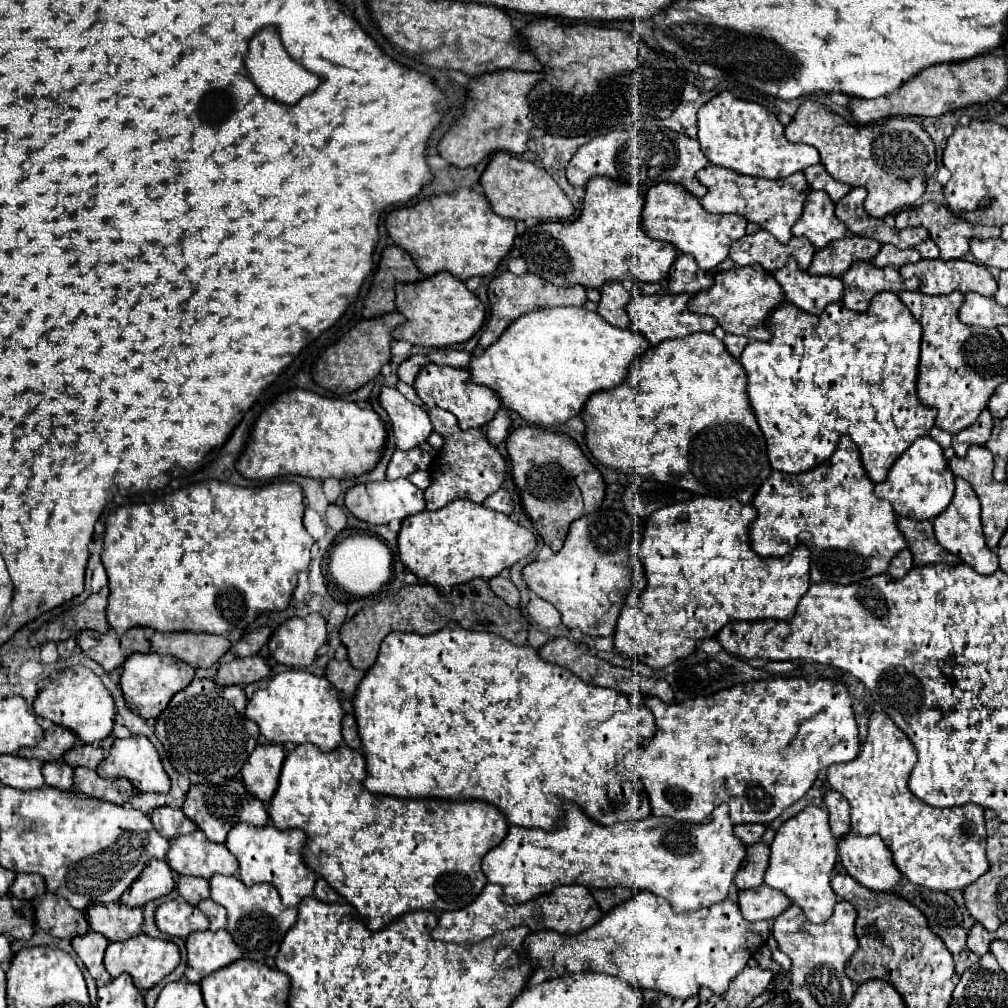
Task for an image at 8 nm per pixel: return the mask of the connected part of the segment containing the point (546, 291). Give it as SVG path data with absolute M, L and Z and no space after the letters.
M503 272L497 278L491 280L489 284L489 302L491 302L491 316L481 332L479 338L479 350L489 348L493 342L497 342L497 338L509 328L509 324L513 324L519 316L529 314L533 310L539 308L551 308L551 306L583 306L587 302L585 296L585 288L583 286L571 286L571 288L557 288L553 284L543 282L541 278L533 276L533 274L523 274L523 276L515 276L511 272Z

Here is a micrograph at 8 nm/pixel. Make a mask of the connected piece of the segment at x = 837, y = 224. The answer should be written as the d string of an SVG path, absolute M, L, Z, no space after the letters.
M811 190L803 204L803 216L793 226L793 236L805 236L819 250L829 242L845 238L845 224L835 216L835 204L823 190Z

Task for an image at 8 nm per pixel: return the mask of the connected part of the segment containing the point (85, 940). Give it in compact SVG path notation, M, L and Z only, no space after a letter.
M87 932L85 936L73 938L71 944L73 944L73 950L77 952L77 956L83 960L89 974L99 984L107 984L111 980L111 976L107 974L107 970L103 966L103 954L105 954L105 948L109 946L109 940L103 934Z

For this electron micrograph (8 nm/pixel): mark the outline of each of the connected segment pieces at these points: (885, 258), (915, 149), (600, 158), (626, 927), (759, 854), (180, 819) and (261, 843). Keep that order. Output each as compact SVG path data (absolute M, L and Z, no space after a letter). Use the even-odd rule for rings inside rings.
M883 244L881 250L879 250L879 254L877 254L871 262L873 262L873 266L879 266L879 268L883 268L883 266L887 266L887 264L899 268L899 266L903 266L903 264L917 262L919 258L921 258L921 256L919 256L919 252L917 252L915 248L901 250L901 248L897 248L897 246Z
M803 102L797 114L793 116L791 124L785 128L785 136L789 142L805 142L809 146L815 146L821 154L821 164L825 170L837 180L845 182L849 186L865 186L867 188L867 200L865 210L875 218L885 218L887 214L911 206L915 200L919 200L927 188L927 180L935 172L935 146L929 134L923 126L919 126L913 120L901 120L901 118L889 118L877 124L869 126L853 126L839 114L833 114L819 102Z
M655 128L649 132L609 132L605 136L593 138L581 146L581 150L577 150L577 154L569 160L567 180L573 186L585 186L595 176L607 176L621 184L637 186L643 194L657 182L677 182L679 186L685 186L685 190L689 190L693 196L701 198L707 188L697 182L695 174L707 164L709 160L699 150L697 140L685 134L677 134L669 128Z
M637 892L631 900L615 906L601 922L583 932L531 932L525 946L537 962L537 968L527 986L533 988L569 972L589 970L619 976L633 986L637 984L641 990L659 990L673 998L697 996L701 986L711 988L715 994L725 994L729 982L768 939L767 921L755 922L756 932L749 932L748 926L739 906L729 898L697 912L675 914L665 898L651 892ZM757 932L762 940L757 940Z
M757 842L753 846L747 846L747 856L733 880L735 886L739 890L761 886L767 866L769 866L769 844Z
M171 806L155 808L151 814L151 822L167 840L197 830L195 822L191 822L179 808L171 808Z
M237 824L229 832L229 838L225 846L235 854L239 860L239 878L243 880L245 886L253 886L257 882L269 882L277 886L279 896L285 906L297 906L305 896L313 894L315 886L315 872L307 868L303 860L303 850L305 850L307 838L303 830L277 830L275 826L247 826L247 824Z

